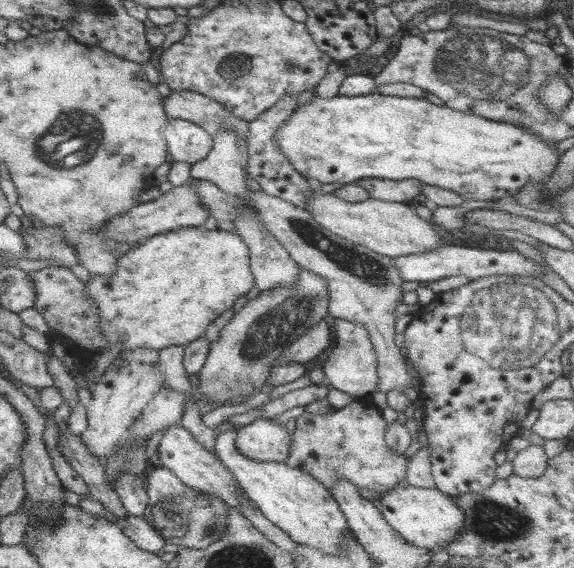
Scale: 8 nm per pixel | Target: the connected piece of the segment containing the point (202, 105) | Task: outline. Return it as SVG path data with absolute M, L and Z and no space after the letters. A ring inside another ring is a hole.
M171 92L170 96L162 98L162 106L169 117L189 120L206 130L211 137L218 133L220 127L236 131L236 135L244 140L248 136L248 124L244 120L226 112L216 100L198 92Z

